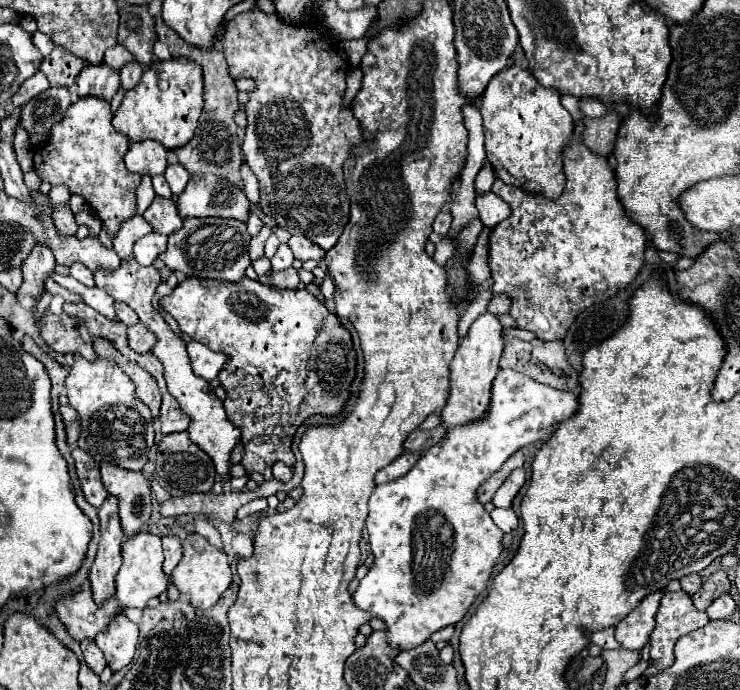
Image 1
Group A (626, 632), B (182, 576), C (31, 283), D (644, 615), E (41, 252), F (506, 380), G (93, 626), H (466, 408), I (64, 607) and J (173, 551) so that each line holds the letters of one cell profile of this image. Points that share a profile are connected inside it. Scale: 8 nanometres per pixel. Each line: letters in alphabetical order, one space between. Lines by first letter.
A D
B
C E
F
G I
H
J

